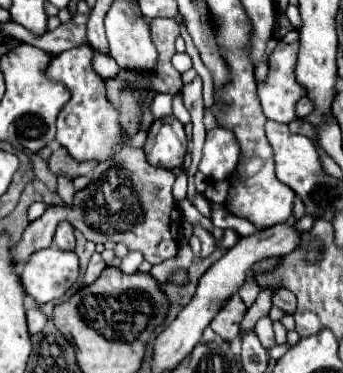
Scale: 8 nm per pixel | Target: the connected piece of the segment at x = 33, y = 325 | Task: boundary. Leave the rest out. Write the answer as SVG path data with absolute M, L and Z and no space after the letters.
M37 306L29 308L29 310L27 310L27 324L29 324L31 334L37 334L37 332L47 324L47 316L45 316L45 312L43 312L41 308L37 308Z

